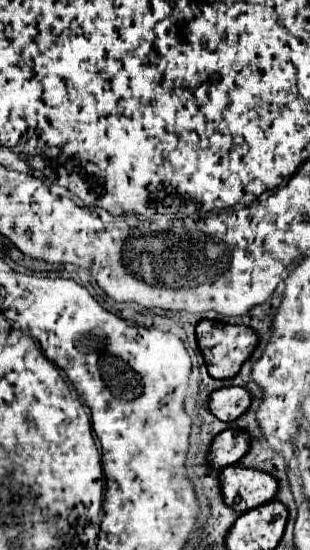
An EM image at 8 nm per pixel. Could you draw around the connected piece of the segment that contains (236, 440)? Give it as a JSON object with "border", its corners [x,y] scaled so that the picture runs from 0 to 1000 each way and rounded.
{"border":[[[735,778],[684,800],[665,836],[677,836],[677,847],[690,855],[710,855],[761,844],[800,822],[800,815],[806,811],[794,785],[755,785],[755,778]]]}

